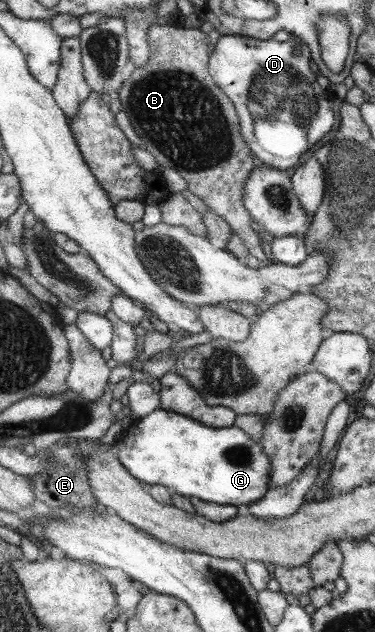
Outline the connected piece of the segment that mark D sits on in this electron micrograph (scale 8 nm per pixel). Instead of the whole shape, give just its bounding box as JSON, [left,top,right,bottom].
[208,34,341,171]

